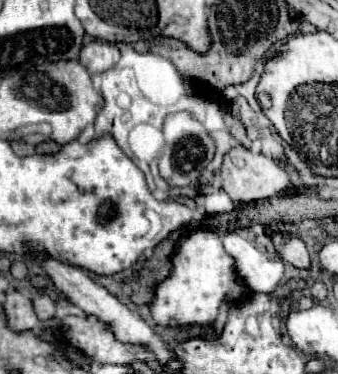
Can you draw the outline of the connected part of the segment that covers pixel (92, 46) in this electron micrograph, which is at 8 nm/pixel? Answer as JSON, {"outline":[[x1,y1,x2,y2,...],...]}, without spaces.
{"outline":[[91,41,89,45,83,45,79,51,79,63,83,67,87,67,91,73,101,73,107,71,109,67,113,67,113,63,117,63,119,59,119,49,111,43,103,43,103,41]]}

